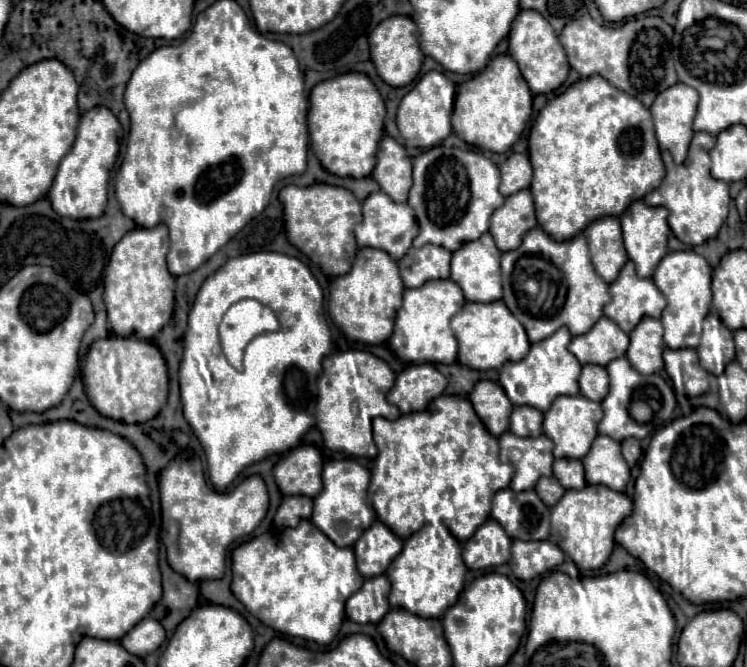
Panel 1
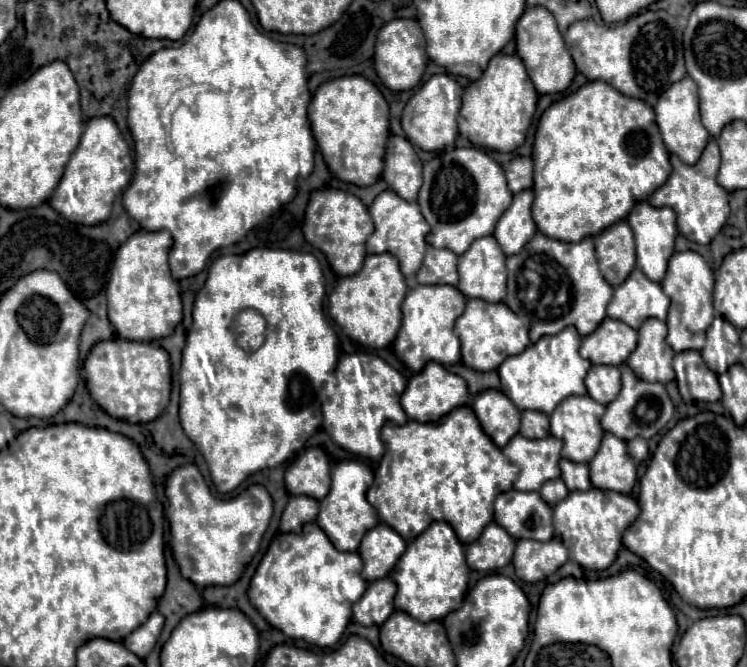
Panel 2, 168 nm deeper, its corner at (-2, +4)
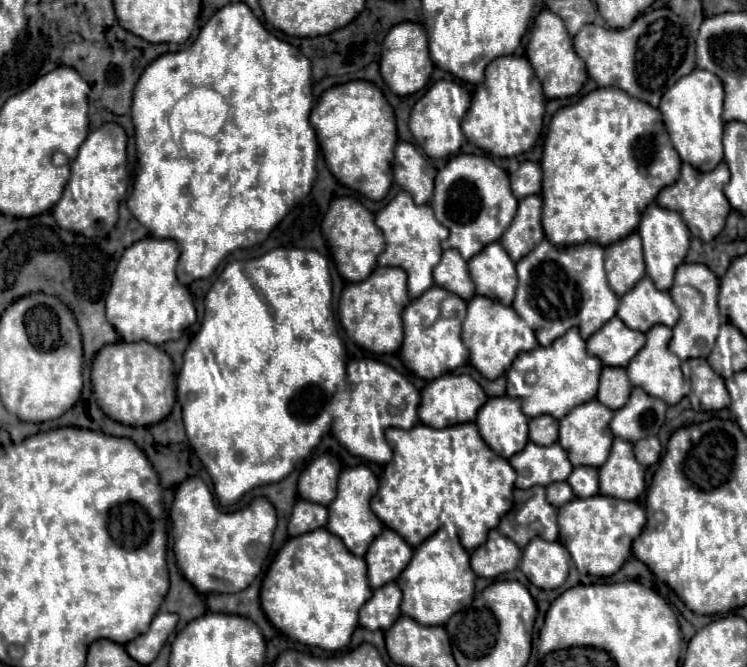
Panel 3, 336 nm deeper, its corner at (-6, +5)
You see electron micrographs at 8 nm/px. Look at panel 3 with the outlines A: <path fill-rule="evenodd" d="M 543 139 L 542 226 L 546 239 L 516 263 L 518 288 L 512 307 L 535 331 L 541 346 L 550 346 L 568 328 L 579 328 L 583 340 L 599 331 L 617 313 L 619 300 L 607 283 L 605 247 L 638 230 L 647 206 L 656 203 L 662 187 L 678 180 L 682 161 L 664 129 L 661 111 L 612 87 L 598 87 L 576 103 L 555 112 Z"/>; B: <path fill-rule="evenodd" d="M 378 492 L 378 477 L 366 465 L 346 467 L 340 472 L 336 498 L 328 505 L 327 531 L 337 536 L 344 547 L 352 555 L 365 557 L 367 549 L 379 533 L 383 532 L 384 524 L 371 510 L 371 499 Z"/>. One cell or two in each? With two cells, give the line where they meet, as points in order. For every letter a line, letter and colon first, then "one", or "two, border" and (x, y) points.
A: two, border (545, 239), (560, 247), (577, 245), (586, 241), (598, 243), (604, 247)
B: one

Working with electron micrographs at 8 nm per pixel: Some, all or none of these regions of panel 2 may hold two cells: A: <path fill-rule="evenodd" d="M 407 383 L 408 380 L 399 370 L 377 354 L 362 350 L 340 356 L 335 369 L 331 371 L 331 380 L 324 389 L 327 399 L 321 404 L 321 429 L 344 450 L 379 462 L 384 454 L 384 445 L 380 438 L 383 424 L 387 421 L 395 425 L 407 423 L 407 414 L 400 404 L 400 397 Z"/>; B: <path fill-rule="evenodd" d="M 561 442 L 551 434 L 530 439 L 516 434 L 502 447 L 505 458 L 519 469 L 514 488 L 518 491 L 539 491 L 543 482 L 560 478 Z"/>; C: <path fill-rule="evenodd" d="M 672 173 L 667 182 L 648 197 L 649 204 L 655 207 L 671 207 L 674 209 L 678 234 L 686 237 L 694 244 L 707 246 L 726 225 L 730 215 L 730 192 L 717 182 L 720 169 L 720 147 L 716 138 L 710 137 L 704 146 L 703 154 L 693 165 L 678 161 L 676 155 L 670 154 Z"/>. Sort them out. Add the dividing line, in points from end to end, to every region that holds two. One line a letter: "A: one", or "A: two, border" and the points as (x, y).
A: one
B: one
C: one

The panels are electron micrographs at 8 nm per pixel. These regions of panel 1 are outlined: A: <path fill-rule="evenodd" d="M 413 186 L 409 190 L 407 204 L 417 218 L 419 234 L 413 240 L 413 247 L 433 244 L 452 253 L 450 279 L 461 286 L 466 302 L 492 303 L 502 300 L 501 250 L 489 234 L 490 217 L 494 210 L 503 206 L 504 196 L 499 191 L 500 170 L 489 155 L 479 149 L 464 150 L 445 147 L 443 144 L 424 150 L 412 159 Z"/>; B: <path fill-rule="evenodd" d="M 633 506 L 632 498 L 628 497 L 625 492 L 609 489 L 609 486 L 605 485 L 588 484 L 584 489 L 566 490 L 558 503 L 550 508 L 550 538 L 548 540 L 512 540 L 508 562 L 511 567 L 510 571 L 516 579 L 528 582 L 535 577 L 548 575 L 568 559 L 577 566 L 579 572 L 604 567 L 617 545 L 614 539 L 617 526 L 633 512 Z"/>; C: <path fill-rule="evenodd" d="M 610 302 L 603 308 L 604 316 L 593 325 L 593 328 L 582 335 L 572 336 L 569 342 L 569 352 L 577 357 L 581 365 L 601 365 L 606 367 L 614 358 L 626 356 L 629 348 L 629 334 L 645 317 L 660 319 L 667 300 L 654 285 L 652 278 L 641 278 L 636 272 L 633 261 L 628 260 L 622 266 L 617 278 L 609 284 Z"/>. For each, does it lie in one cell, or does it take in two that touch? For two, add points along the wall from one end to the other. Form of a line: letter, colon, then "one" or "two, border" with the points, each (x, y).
A: two, border (487, 232), (484, 232), (474, 240), (467, 241), (452, 253)
B: two, border (548, 539), (552, 540), (564, 555), (563, 562)
C: two, border (604, 316), (612, 319), (627, 334)

